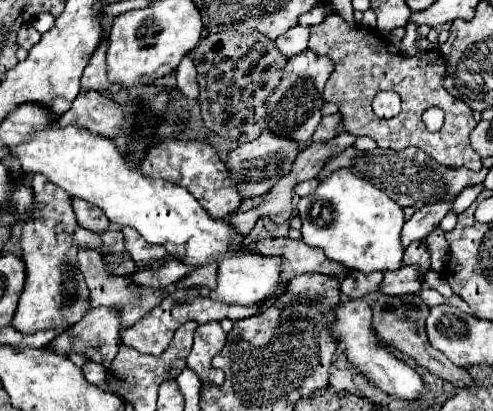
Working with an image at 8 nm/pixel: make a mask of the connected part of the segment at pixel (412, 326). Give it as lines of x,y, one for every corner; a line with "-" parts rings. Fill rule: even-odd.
372,292
364,298
372,310
374,310
374,328
378,332
378,336
392,348
400,350
402,354
410,356
418,366
430,370
434,376
450,382
454,388
458,390
468,390
474,388
474,380
470,378
470,374
466,370
460,370
458,366
452,366
452,362
448,362
448,358
444,358
442,352
436,352
428,338
426,338
426,328
424,322
430,314
430,308
422,302
420,294
406,294
406,296
384,296
380,292

